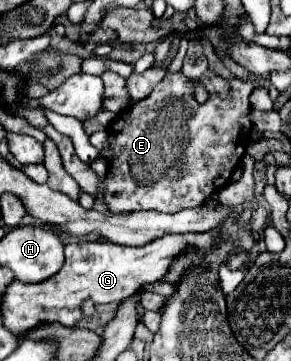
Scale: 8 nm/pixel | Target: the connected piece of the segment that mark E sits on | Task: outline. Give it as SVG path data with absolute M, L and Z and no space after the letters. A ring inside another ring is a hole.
M207 70L201 78L191 80L177 74L167 74L153 92L123 110L109 126L109 146L113 158L109 160L109 172L103 180L103 202L111 214L135 212L135 210L159 210L165 214L175 214L183 208L203 206L205 200L229 184L233 170L239 166L241 158L251 144L253 124L249 120L251 104L249 94L253 92L253 82L249 80L227 80L213 70ZM199 82L209 92L205 104L197 104L193 84Z

